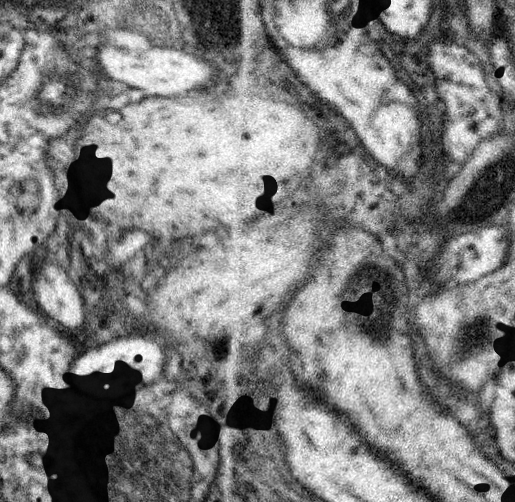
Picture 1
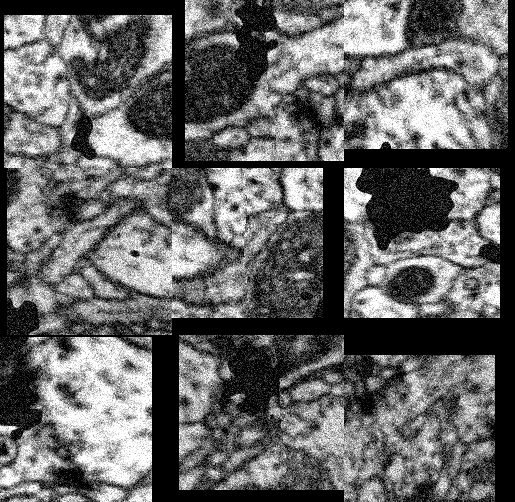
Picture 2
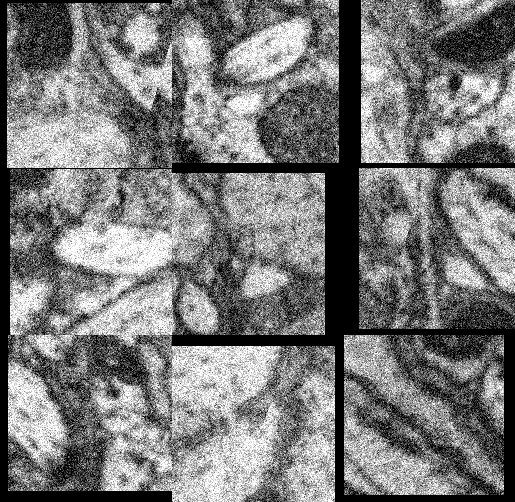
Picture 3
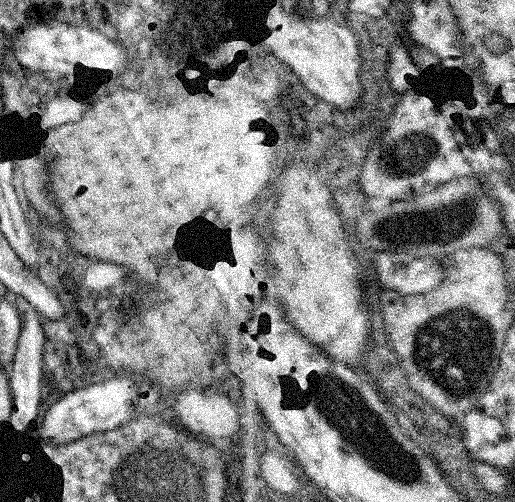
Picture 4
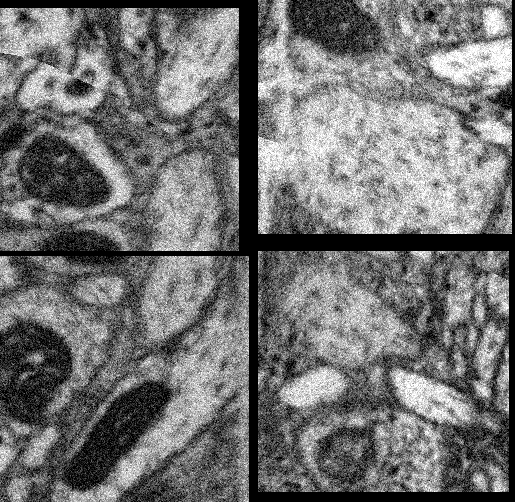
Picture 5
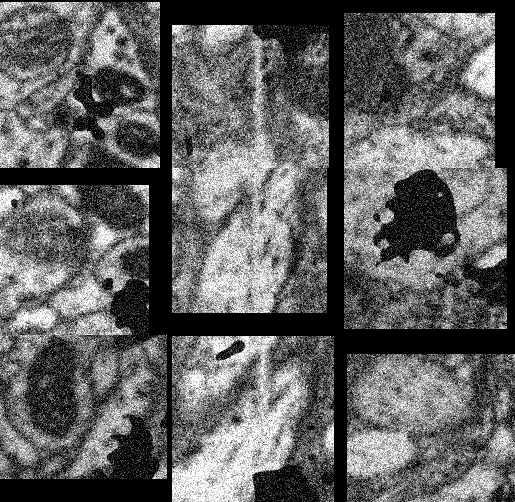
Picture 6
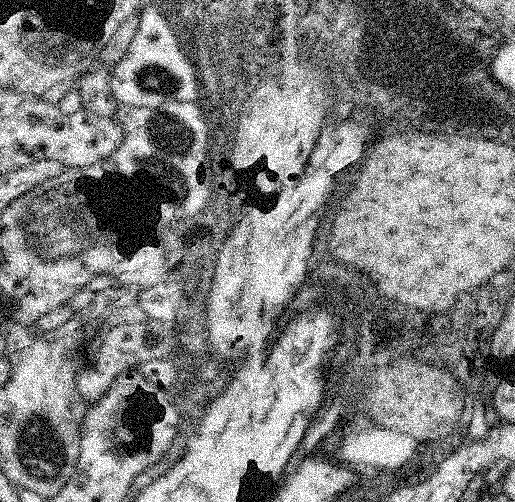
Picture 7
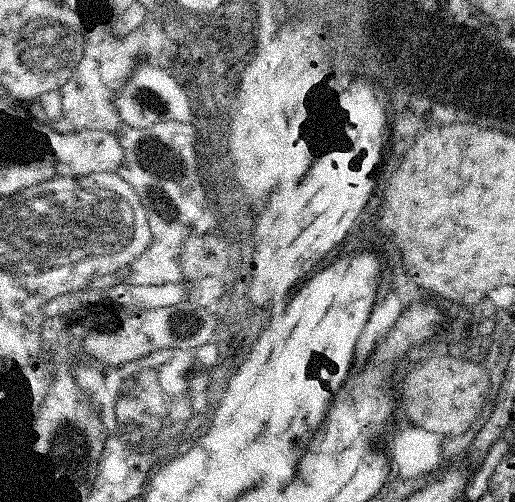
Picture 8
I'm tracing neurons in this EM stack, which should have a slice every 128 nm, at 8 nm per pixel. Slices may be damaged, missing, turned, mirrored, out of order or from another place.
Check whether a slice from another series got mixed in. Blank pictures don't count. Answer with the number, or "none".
2

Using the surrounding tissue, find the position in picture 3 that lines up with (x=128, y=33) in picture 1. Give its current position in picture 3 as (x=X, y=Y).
(x=132, y=208)

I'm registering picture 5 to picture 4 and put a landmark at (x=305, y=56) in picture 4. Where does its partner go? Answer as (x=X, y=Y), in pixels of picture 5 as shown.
(x=188, y=94)

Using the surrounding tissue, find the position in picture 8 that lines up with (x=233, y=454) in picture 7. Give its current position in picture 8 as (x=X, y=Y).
(x=247, y=440)

